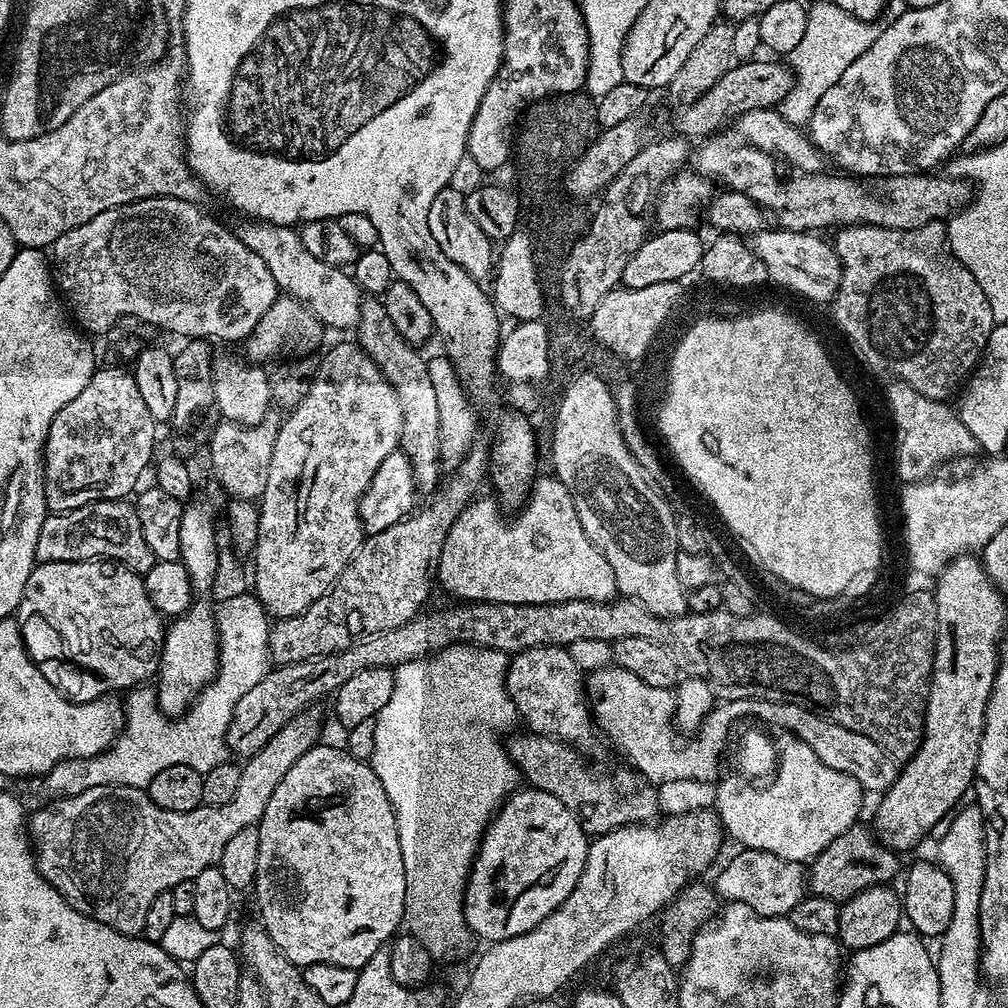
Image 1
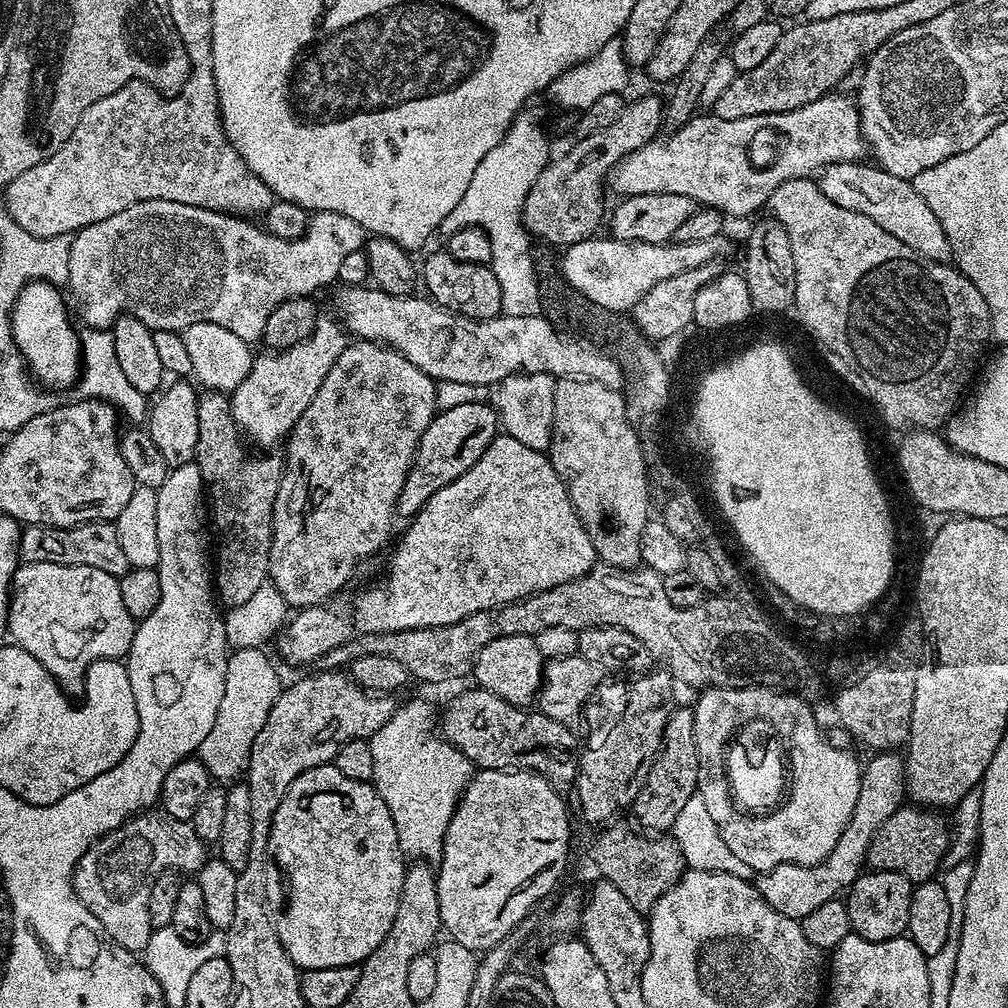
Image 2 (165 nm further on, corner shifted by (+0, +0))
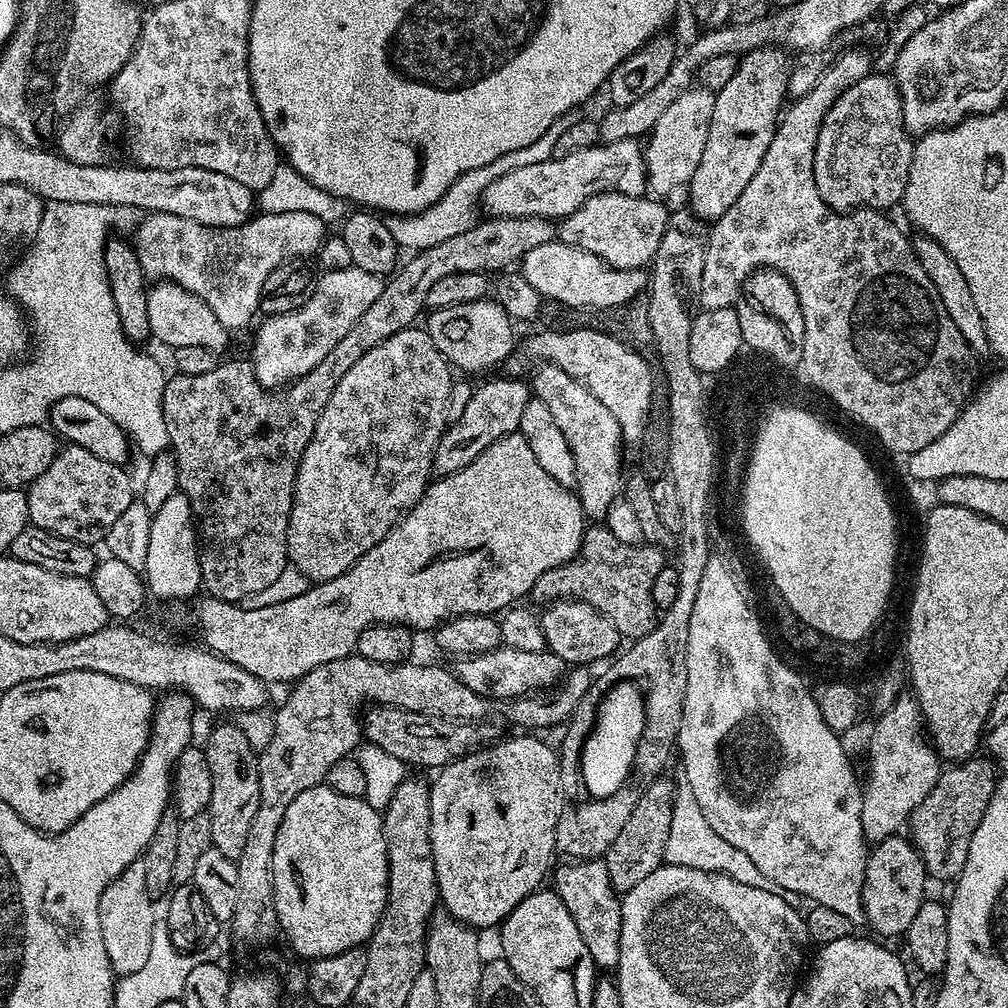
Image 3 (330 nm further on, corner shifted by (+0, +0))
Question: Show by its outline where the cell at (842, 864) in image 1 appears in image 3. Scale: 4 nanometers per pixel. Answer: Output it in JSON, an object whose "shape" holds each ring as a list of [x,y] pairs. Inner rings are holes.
{"shape":[[[983,755],[953,763],[941,771],[938,782],[934,782],[934,790],[930,790],[930,794],[926,794],[926,798],[922,798],[912,811],[912,819],[906,828],[912,831],[910,839],[931,879],[933,876],[936,880],[955,881],[966,866],[970,838],[974,838],[974,830],[978,830],[978,822],[982,822],[982,814],[986,814],[986,806],[990,806],[997,779],[997,765]]]}

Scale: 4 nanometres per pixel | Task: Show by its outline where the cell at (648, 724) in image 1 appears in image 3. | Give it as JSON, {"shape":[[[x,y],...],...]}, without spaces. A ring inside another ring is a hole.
{"shape":[[[501,646],[494,650],[486,650],[482,654],[461,656],[455,664],[454,671],[458,679],[466,686],[470,686],[474,694],[487,696],[493,702],[516,700],[527,692],[539,692],[551,688],[553,684],[559,684],[566,675],[564,660],[547,650],[535,652]]]}

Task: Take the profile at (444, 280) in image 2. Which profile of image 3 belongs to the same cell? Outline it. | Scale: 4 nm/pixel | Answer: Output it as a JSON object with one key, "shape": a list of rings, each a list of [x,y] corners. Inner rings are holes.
{"shape":[[[495,298],[433,308],[427,316],[426,331],[434,346],[438,346],[438,350],[448,359],[449,365],[456,370],[461,368],[464,372],[488,372],[491,368],[498,367],[511,354],[512,347],[516,344],[516,336],[512,333],[514,321]]]}

